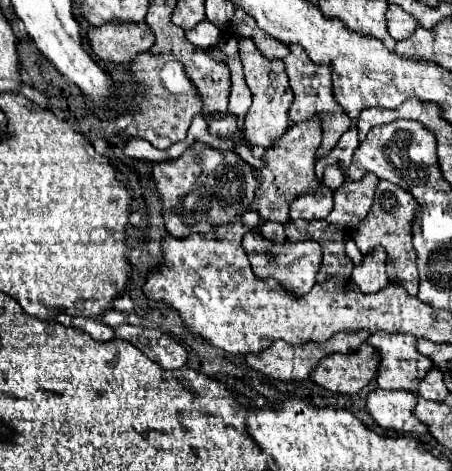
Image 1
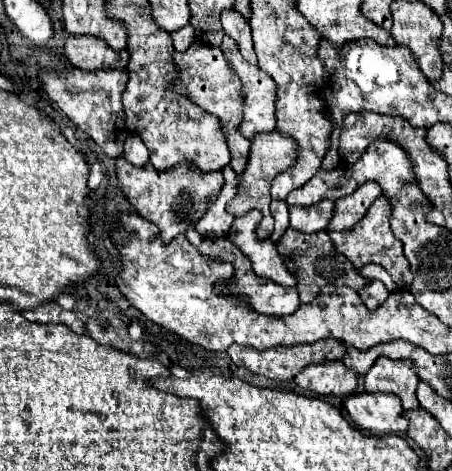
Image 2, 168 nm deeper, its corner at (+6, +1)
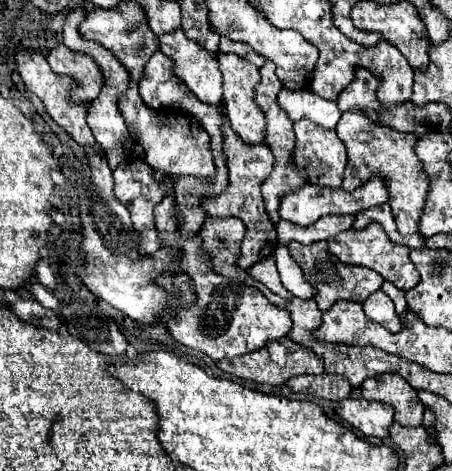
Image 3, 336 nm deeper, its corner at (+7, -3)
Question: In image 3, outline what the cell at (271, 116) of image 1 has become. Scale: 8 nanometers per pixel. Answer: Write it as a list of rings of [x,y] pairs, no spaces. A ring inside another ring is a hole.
[[[219,52],[221,60],[221,72],[223,72],[223,90],[225,90],[225,106],[227,106],[227,118],[231,122],[231,128],[239,134],[239,138],[245,144],[261,144],[261,136],[265,136],[265,116],[261,116],[261,108],[257,108],[253,100],[253,88],[259,80],[259,68],[251,64],[249,60],[241,60],[237,54],[223,54]]]

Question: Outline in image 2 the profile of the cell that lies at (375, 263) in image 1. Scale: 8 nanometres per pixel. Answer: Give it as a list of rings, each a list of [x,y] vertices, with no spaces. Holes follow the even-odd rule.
[[[370,280],[366,286],[362,286],[362,288],[358,290],[358,294],[360,294],[362,302],[364,302],[370,310],[374,310],[374,308],[378,308],[378,306],[386,300],[388,290],[386,290],[384,282],[380,282],[380,280]]]

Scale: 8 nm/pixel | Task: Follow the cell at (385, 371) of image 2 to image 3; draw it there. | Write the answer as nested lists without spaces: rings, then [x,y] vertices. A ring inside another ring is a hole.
[[[379,376],[361,386],[365,400],[377,400],[389,404],[395,410],[393,420],[401,426],[421,426],[423,404],[417,400],[417,392],[409,388],[401,376]]]

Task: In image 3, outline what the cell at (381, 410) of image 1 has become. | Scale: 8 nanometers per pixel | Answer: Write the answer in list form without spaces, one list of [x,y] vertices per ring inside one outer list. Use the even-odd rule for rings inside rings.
[[[345,398],[337,404],[335,414],[351,424],[355,430],[359,430],[363,436],[375,436],[375,438],[387,438],[389,426],[393,424],[393,410],[389,404],[377,404],[367,400],[353,400]]]

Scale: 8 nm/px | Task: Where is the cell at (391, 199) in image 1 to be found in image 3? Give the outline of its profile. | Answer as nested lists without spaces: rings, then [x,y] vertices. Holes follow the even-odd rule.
[[[369,224],[363,230],[353,230],[353,228],[351,230],[345,230],[345,232],[337,234],[333,240],[327,240],[327,244],[329,244],[329,254],[337,256],[343,264],[371,268],[371,270],[379,272],[387,282],[395,284],[403,292],[411,290],[421,280],[415,264],[409,258],[409,248],[393,244],[385,236],[385,232],[383,232],[383,228],[379,224]]]

